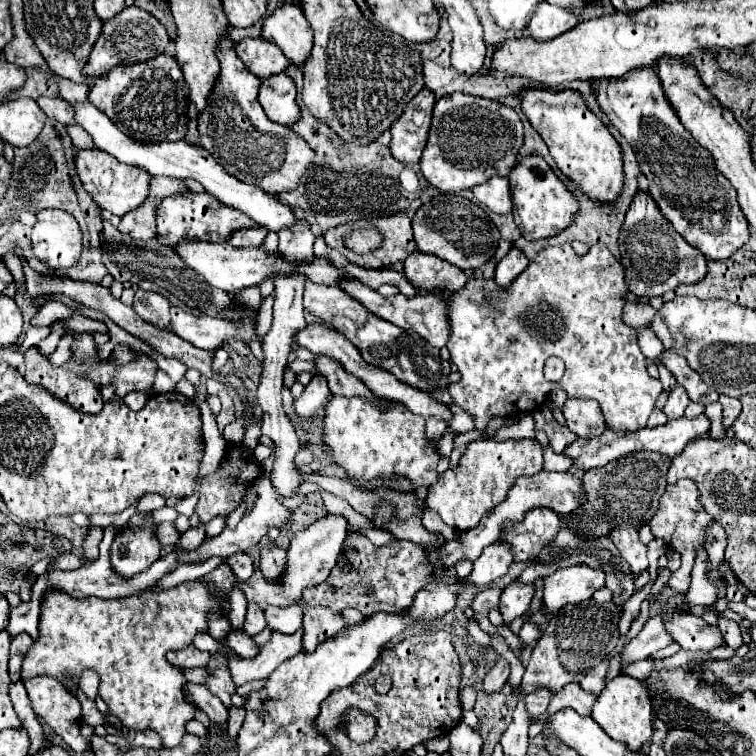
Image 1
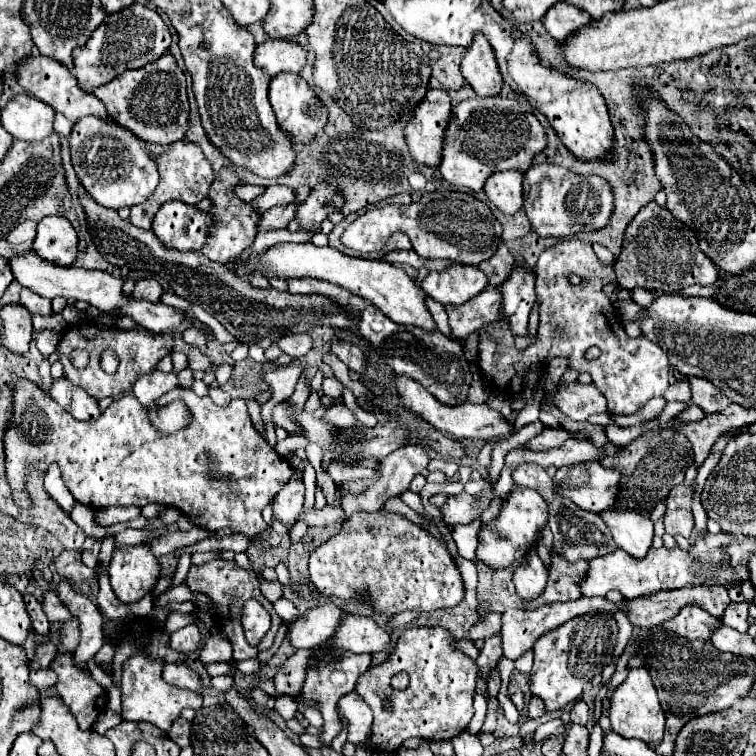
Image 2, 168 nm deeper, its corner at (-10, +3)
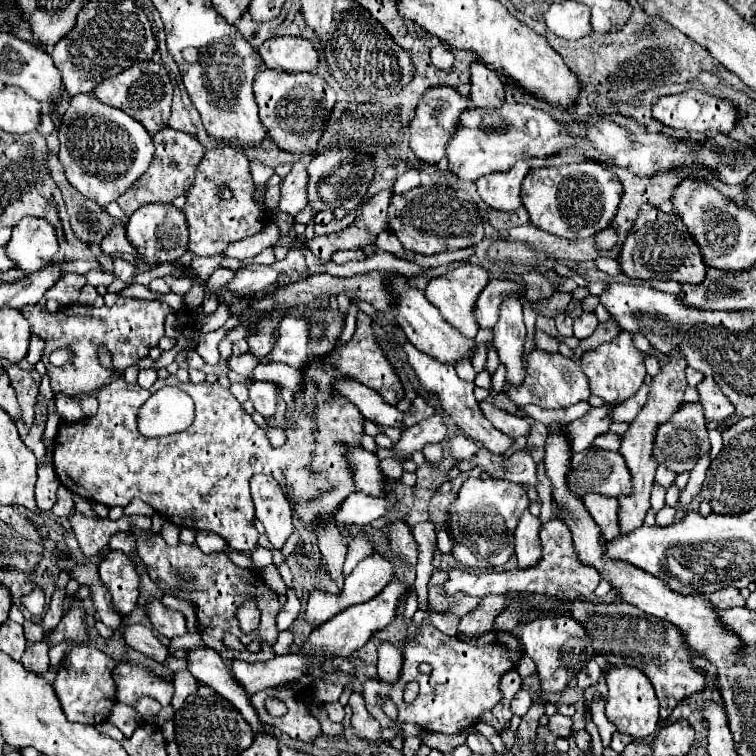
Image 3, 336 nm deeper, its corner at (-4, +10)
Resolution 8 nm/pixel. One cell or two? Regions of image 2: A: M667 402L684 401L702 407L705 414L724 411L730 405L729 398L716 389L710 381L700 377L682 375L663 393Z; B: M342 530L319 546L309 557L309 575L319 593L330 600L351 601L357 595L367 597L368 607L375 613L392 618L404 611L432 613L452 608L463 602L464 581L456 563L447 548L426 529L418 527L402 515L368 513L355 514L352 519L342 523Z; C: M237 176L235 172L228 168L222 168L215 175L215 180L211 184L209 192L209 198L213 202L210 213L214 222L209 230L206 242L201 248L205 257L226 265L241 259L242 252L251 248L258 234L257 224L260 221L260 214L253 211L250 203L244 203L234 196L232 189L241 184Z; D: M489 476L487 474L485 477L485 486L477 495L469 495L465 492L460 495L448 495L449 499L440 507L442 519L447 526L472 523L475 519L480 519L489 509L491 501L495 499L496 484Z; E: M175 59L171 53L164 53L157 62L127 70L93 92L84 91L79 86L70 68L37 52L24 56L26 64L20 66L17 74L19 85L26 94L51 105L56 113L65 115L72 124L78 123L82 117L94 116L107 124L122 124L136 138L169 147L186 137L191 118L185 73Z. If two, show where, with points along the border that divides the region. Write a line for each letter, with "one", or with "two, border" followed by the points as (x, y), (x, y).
A: two, border (688, 376), (687, 381), (692, 403)
B: one
C: one
D: one
E: two, border (92, 93), (106, 107), (107, 113), (114, 121)

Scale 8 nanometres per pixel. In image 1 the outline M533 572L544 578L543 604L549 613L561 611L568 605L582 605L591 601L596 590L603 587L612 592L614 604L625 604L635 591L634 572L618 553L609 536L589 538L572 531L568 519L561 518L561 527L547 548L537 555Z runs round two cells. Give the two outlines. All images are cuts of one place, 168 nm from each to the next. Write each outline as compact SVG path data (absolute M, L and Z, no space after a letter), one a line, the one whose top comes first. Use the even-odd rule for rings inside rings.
M561 518L561 527L558 534L548 544L547 548L544 548L542 553L537 555L533 563L535 565L533 566L533 572L539 574L539 576L550 576L556 570L581 564L596 570L603 570L606 575L605 587L611 590L614 604L616 605L625 604L629 597L633 595L633 592L636 592L633 584L634 572L631 571L621 553L618 553L611 538L609 536L589 538L580 535L569 528L567 518Z
M584 564L556 570L544 578L542 608L554 613L568 605L588 603L596 590L605 587L605 583L603 570Z

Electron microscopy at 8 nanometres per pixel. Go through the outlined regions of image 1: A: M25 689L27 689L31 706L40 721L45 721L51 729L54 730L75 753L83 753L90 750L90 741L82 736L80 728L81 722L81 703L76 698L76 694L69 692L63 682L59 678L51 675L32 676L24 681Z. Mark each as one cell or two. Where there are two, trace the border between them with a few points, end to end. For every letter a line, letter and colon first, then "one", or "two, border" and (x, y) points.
A: one

